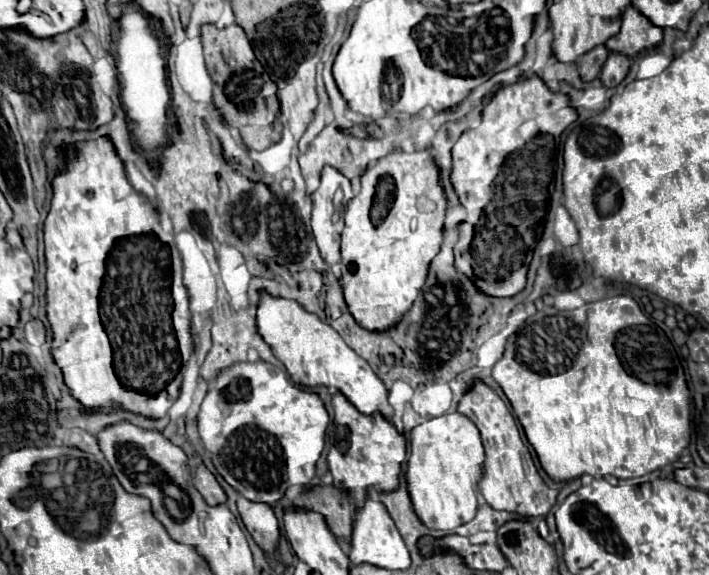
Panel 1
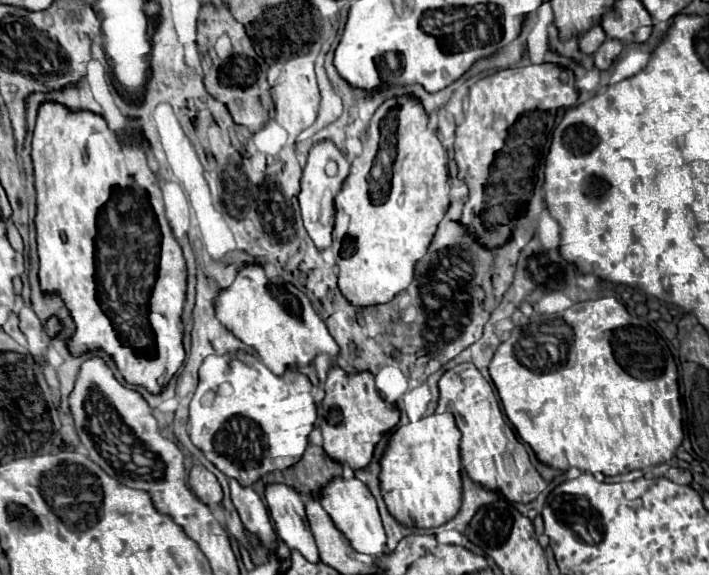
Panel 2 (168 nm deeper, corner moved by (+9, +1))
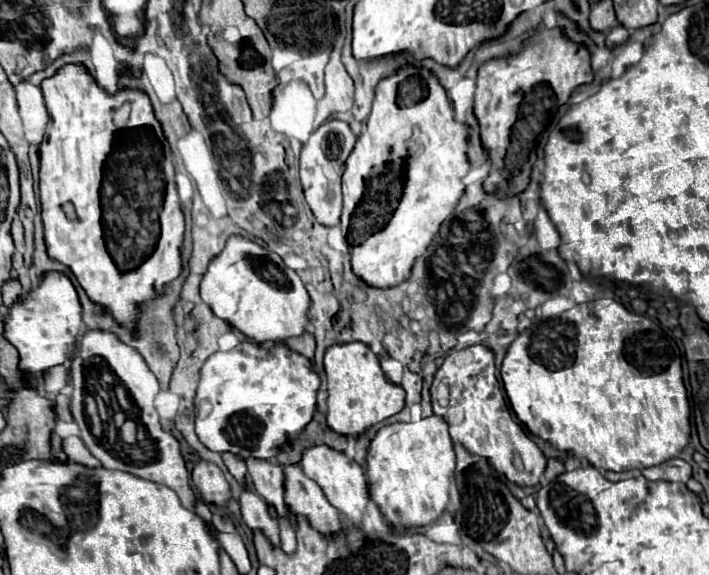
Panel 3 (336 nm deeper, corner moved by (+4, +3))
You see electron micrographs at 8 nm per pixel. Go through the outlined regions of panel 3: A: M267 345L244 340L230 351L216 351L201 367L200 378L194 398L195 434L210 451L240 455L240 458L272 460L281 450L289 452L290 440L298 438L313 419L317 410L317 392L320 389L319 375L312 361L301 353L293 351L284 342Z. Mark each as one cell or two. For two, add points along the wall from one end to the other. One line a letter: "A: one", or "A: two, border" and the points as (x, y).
A: one

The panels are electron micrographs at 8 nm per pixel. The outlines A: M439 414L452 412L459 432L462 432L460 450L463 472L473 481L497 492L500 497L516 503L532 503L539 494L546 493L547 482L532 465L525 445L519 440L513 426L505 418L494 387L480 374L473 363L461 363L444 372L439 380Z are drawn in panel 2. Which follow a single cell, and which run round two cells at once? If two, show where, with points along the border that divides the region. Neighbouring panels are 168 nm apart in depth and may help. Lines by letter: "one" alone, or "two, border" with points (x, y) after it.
A: one

